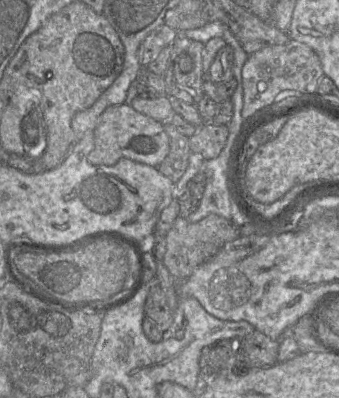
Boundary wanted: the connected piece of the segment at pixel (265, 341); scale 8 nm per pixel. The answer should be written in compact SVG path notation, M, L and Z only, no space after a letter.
M258 330L243 339L250 368L266 368L278 363L279 340L273 340Z

